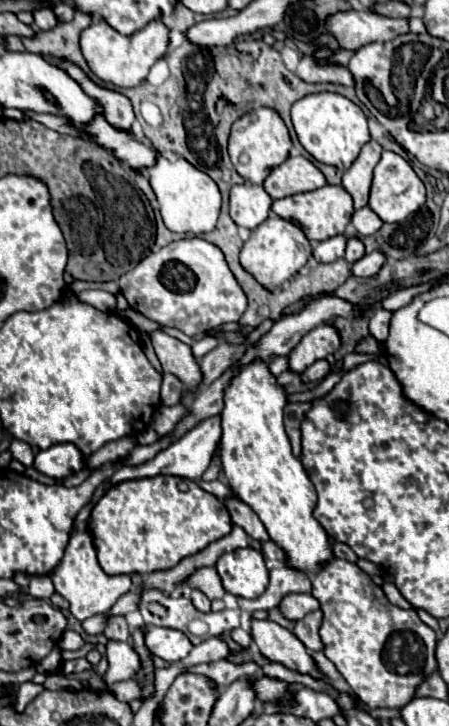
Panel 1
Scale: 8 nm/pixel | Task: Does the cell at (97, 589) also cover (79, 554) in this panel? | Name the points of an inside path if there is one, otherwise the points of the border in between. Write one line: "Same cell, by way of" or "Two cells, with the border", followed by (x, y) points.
Same cell, by way of (85, 575)

